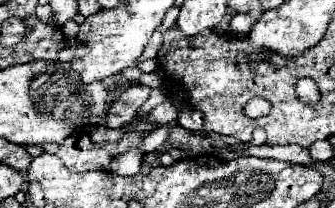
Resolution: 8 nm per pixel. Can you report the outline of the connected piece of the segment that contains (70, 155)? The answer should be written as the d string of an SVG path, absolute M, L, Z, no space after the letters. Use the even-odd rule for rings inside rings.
M70 135L64 139L64 143L44 145L44 153L58 155L64 165L72 173L84 173L84 171L108 171L112 155L106 149L94 147L92 139L88 135Z

